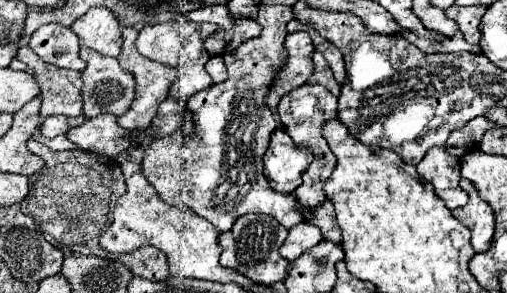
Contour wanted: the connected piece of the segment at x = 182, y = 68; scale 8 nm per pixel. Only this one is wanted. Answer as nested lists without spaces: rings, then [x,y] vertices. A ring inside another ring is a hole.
[[[167,21],[167,23],[157,23],[157,25],[145,25],[139,29],[139,37],[137,37],[137,51],[153,61],[165,63],[165,65],[173,65],[177,71],[177,79],[171,85],[171,97],[179,103],[183,103],[183,121],[181,121],[181,131],[185,135],[193,133],[193,113],[185,107],[185,103],[189,101],[189,97],[193,97],[195,93],[207,89],[213,85],[211,75],[205,71],[205,63],[209,61],[209,53],[203,47],[203,39],[215,31],[213,23],[191,23],[191,21]]]

